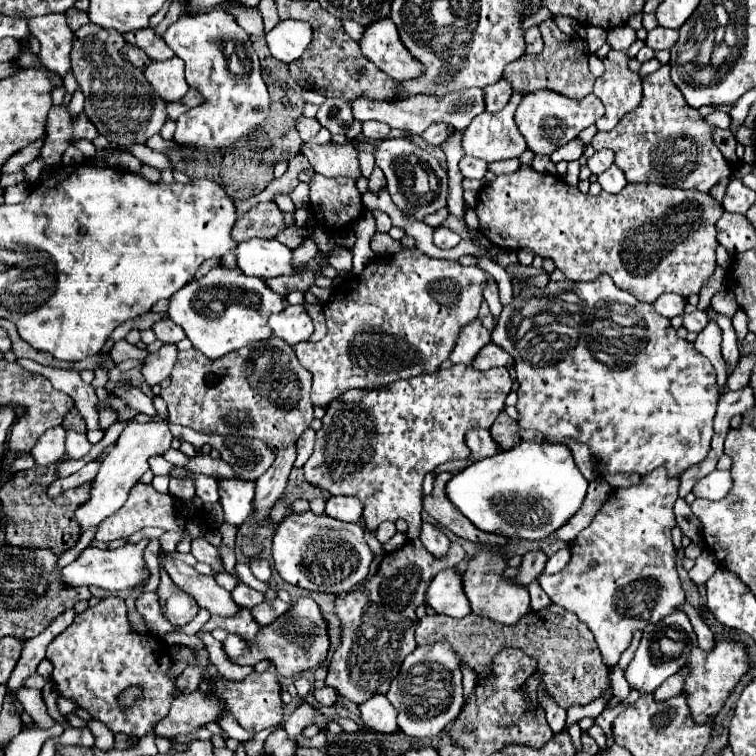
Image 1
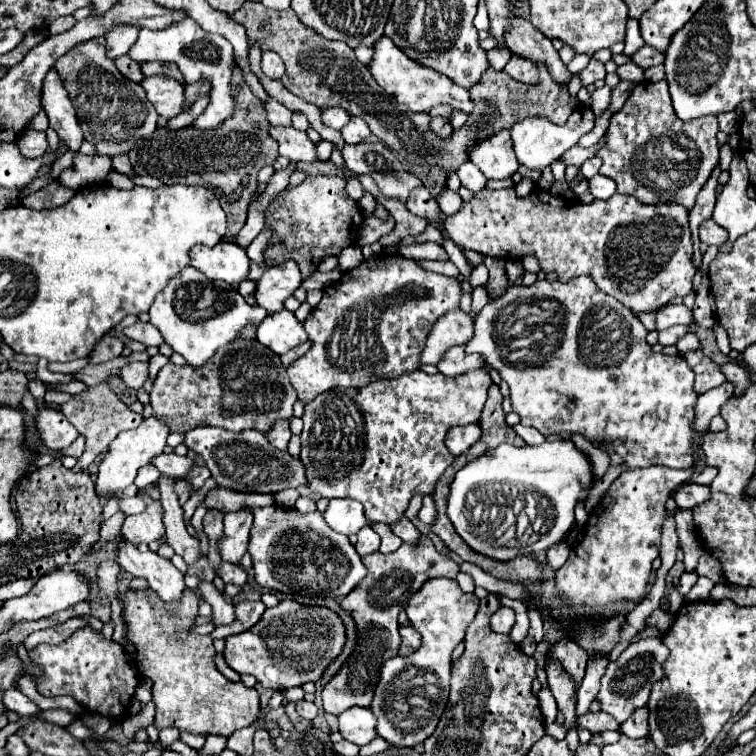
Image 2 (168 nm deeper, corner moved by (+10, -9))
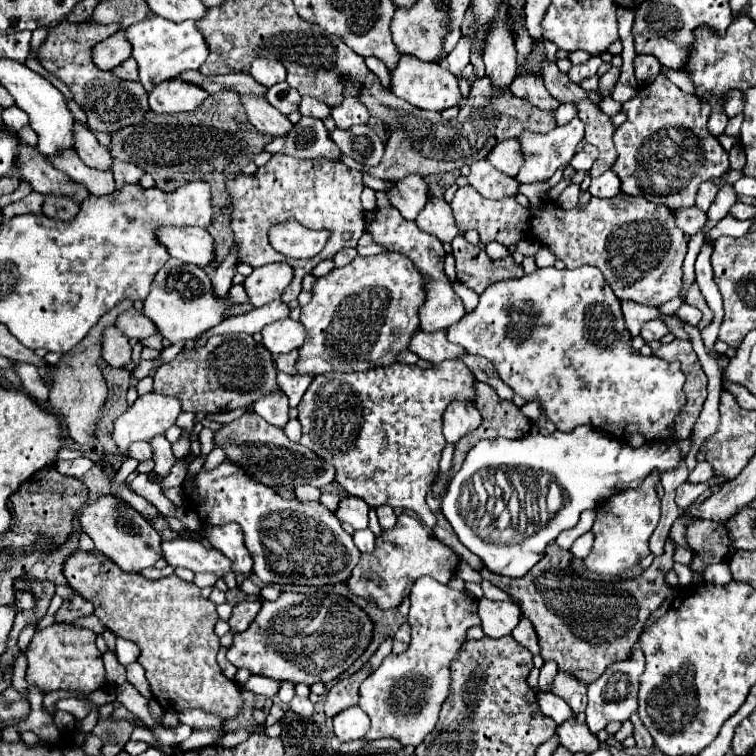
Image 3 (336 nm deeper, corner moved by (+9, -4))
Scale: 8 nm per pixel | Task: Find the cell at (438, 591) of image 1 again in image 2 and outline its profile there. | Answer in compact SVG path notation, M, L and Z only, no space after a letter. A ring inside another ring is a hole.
M432 578L428 582L424 582L424 586L408 600L406 606L406 614L410 624L422 636L422 644L420 648L406 656L406 658L392 658L388 662L384 662L384 666L380 668L380 680L376 684L374 690L374 700L370 710L374 712L378 724L376 724L376 732L378 736L382 736L384 740L388 740L390 744L398 746L398 748L412 748L414 744L422 744L436 728L444 708L446 708L446 700L448 700L448 692L450 692L450 666L452 666L452 650L456 648L456 644L460 640L464 640L464 632L468 628L468 624L474 620L478 610L478 598L474 594L466 594L458 588L456 580L448 580L448 578Z

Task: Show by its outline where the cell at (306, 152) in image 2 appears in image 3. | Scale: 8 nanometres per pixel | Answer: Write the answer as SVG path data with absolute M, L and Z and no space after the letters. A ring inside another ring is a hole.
M243 95L243 105L247 111L249 121L261 131L271 137L283 137L293 129L293 123L289 121L287 115L279 113L273 109L273 105L267 99L257 99L257 97L245 97Z

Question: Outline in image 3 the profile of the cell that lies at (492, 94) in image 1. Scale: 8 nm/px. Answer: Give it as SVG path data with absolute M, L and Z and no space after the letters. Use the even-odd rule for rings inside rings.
M401 55L397 67L391 71L391 91L405 99L407 103L427 109L427 111L443 111L447 107L455 107L461 99L461 91L457 85L457 77L439 63L427 63L413 55Z

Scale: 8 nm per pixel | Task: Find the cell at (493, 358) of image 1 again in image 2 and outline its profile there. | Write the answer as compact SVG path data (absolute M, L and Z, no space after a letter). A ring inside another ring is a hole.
M452 346L452 350L448 350L448 354L444 354L444 358L436 364L438 372L442 372L444 376L458 376L482 366L484 360L478 358L478 354L466 354L464 346Z

